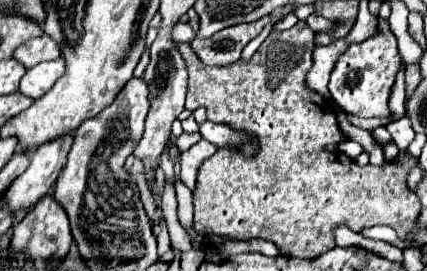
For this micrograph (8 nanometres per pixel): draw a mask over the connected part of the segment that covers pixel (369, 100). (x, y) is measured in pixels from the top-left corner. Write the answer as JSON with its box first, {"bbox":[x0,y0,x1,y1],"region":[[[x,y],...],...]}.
{"bbox":[330,22,400,118],"region":[[[382,22],[376,36],[370,38],[370,44],[350,44],[348,50],[338,58],[332,76],[330,76],[330,96],[336,106],[340,106],[348,114],[358,114],[364,118],[388,118],[388,96],[394,84],[396,72],[400,70],[400,54],[396,46],[396,38],[390,32],[388,24]]]}

